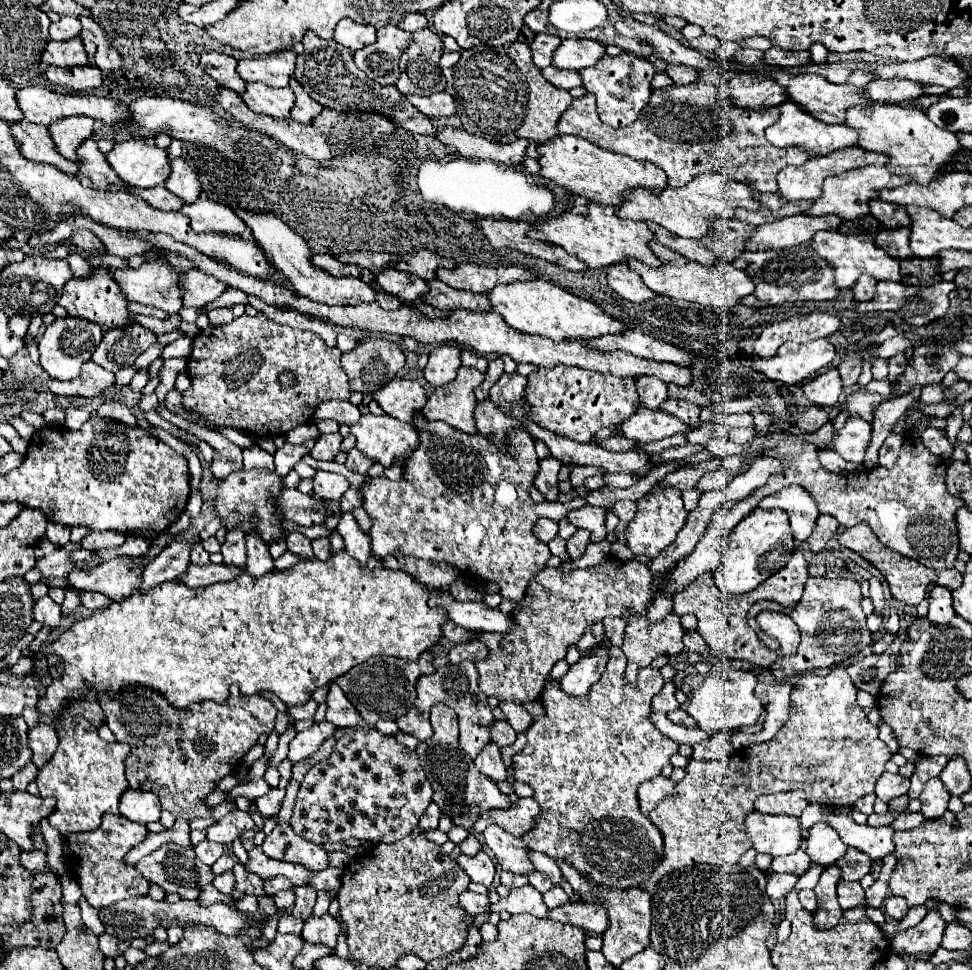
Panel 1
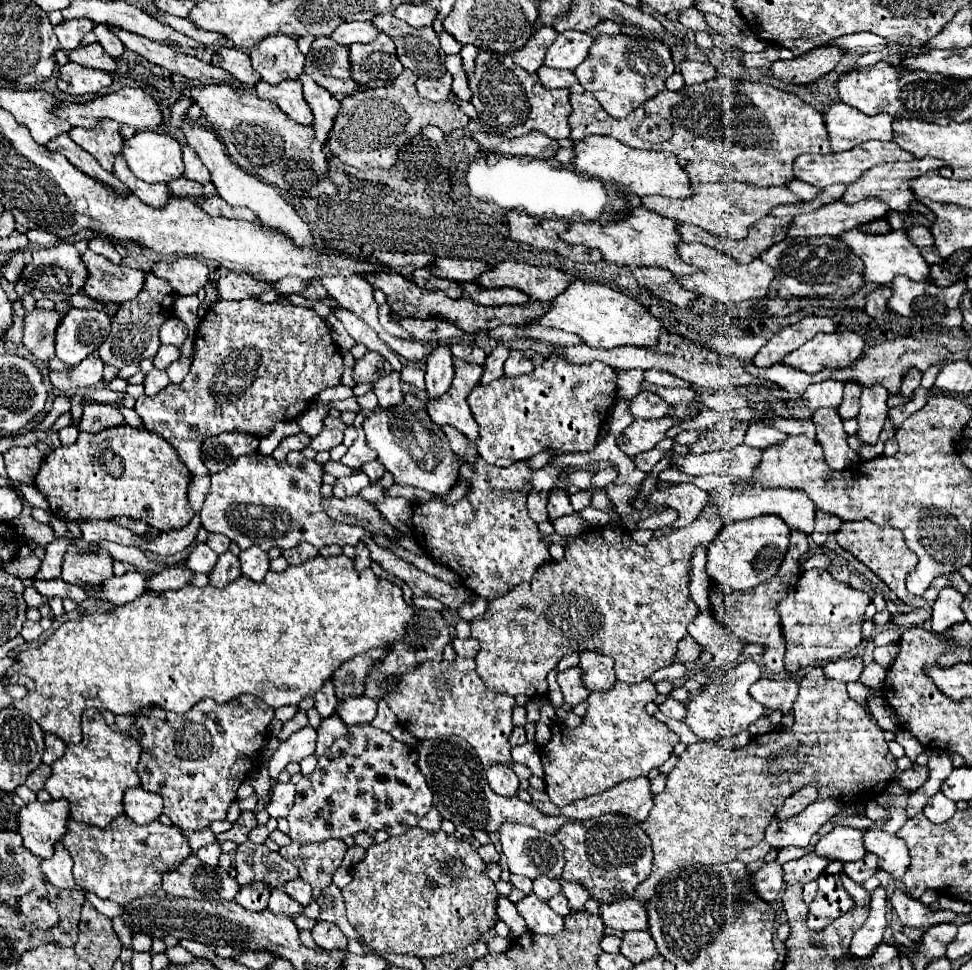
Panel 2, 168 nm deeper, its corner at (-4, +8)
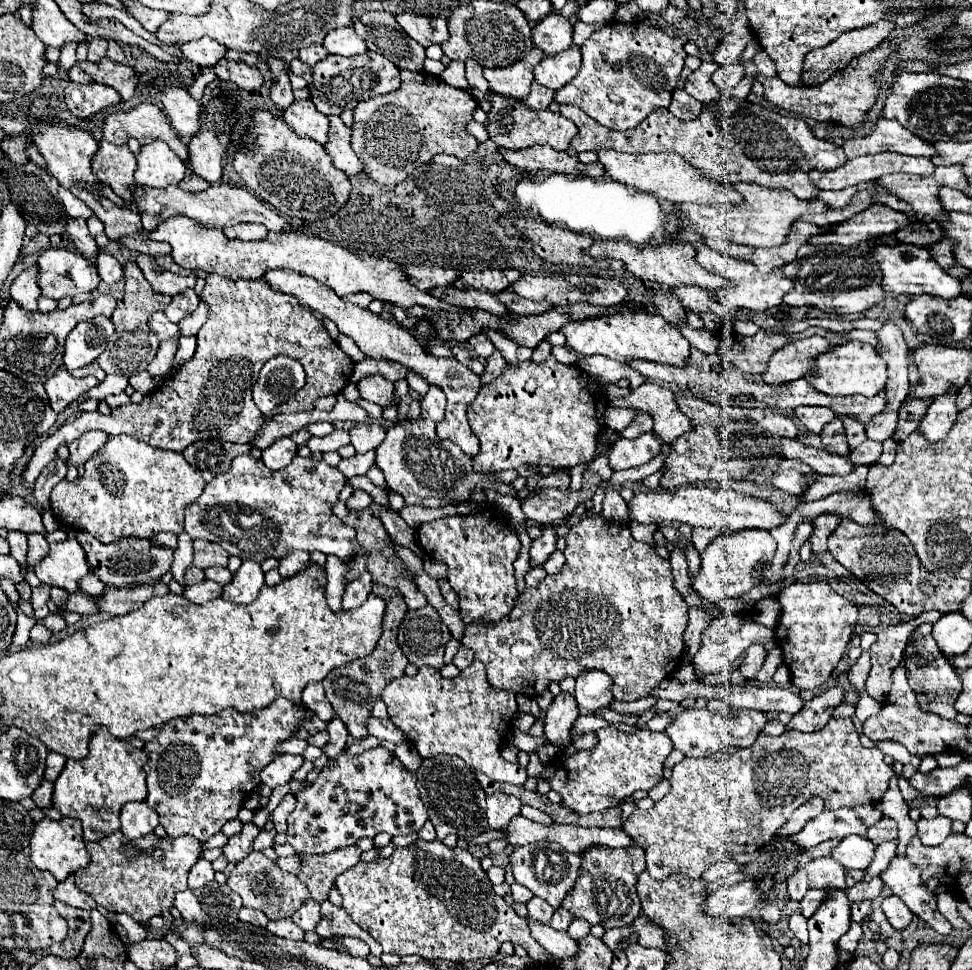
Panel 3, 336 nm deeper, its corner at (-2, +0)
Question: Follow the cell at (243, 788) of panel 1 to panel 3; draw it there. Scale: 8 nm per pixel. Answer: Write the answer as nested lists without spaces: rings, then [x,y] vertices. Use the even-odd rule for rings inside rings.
[[[280,754],[276,756],[262,772],[260,772],[260,780],[270,786],[272,790],[280,784],[286,784],[292,780],[292,774],[304,764],[304,756],[302,754]]]

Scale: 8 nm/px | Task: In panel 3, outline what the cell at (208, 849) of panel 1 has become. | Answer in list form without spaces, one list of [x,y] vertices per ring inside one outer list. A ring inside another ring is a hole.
[[[200,858],[194,868],[190,870],[190,878],[188,878],[188,886],[190,888],[200,888],[204,886],[206,882],[212,882],[214,880],[214,870],[212,870],[212,864],[206,860],[206,858]]]

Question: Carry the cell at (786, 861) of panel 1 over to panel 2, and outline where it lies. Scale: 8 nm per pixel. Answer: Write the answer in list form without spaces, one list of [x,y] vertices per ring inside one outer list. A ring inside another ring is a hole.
[[[810,852],[798,860],[786,862],[782,864],[782,872],[784,872],[784,880],[788,884],[808,884],[812,880],[816,880],[824,868],[828,866],[830,860],[824,860],[822,856],[816,856],[816,852]]]

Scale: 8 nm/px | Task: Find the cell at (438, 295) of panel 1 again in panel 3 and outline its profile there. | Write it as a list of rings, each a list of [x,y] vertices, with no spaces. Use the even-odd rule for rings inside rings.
[[[498,292],[494,294],[502,304],[506,304],[508,312],[512,314],[542,314],[546,310],[552,308],[552,304],[546,304],[546,302],[532,302],[532,300],[524,300],[520,298],[518,294],[514,292]]]

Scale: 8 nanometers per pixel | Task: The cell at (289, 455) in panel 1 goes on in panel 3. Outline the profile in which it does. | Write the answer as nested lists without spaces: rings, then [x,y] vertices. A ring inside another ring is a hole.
[[[280,438],[272,446],[264,448],[262,462],[272,470],[282,470],[292,462],[296,452],[298,452],[298,446],[294,444],[292,438]]]

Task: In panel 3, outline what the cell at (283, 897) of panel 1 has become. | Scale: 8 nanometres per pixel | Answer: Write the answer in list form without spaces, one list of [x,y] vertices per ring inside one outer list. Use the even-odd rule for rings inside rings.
[[[280,918],[280,920],[270,920],[266,926],[268,932],[282,936],[282,938],[290,938],[290,940],[304,940],[304,930],[298,928],[292,918]]]

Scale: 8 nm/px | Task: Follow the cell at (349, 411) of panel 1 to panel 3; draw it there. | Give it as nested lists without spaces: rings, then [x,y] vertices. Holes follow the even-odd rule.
[[[366,452],[366,454],[356,454],[348,460],[342,460],[338,464],[338,470],[346,476],[346,478],[352,478],[352,476],[362,476],[366,474],[370,468],[374,466],[374,452]]]

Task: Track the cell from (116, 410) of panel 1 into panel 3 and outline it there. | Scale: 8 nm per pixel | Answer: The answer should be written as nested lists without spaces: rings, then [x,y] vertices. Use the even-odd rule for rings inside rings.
[[[88,430],[84,436],[80,436],[78,440],[74,440],[68,448],[70,448],[70,464],[74,466],[84,466],[84,462],[110,438],[108,432],[100,432],[100,430]]]

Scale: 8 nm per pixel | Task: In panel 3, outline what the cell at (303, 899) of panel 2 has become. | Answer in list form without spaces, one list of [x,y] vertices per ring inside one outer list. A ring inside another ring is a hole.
[[[312,898],[304,900],[304,904],[292,914],[292,920],[302,930],[314,930],[316,922],[320,920],[320,906],[318,906],[318,902],[312,900]]]

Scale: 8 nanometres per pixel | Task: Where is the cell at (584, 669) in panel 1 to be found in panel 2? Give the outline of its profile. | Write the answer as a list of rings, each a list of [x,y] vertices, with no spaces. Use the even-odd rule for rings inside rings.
[[[578,666],[568,668],[566,672],[558,672],[558,684],[564,696],[564,704],[562,710],[572,710],[576,704],[580,704],[582,700],[586,700],[588,696],[588,688],[584,688],[582,684],[582,670]]]

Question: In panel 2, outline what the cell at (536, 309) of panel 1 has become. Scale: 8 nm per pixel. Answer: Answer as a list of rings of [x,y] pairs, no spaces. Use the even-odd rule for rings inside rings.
[[[586,282],[570,284],[568,292],[556,296],[552,300],[552,308],[538,320],[538,324],[576,334],[584,340],[584,344],[592,348],[616,348],[624,344],[650,348],[658,342],[664,328],[662,322],[654,318],[638,300],[614,288]]]

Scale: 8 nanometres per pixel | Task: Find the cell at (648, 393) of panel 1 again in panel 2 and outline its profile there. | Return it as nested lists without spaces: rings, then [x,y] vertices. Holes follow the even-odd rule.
[[[624,370],[618,376],[618,396],[620,398],[634,398],[638,392],[642,392],[644,372],[642,370]]]

